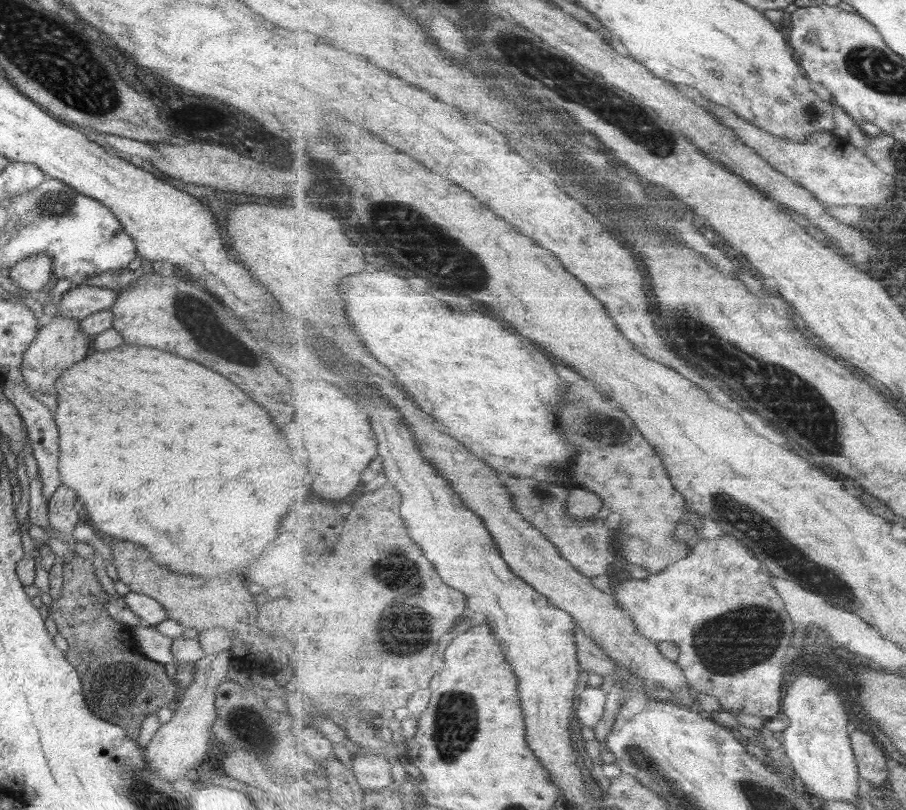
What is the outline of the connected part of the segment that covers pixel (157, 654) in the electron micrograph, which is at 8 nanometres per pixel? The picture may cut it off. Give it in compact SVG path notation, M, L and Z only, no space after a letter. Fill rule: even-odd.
M151 626L130 627L132 638L138 648L138 652L150 661L160 665L171 664L177 661L171 654L170 646L172 638L163 636L157 629Z

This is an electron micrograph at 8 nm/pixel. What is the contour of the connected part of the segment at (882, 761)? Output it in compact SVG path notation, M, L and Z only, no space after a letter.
M861 730L850 733L852 747L856 754L860 776L865 779L872 787L872 790L888 784L890 778L889 767L887 768L888 756L879 744L873 742L869 734Z

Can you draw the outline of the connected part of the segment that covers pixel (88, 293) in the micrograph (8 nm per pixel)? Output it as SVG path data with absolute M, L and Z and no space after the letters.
M73 285L57 302L58 314L65 318L81 320L90 314L108 309L116 297L116 291L93 285Z

